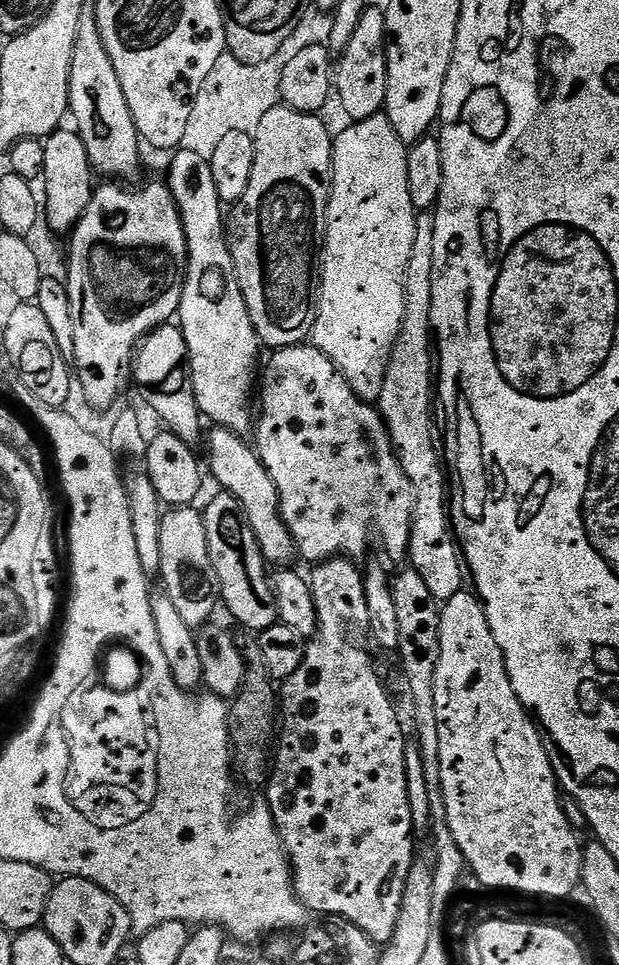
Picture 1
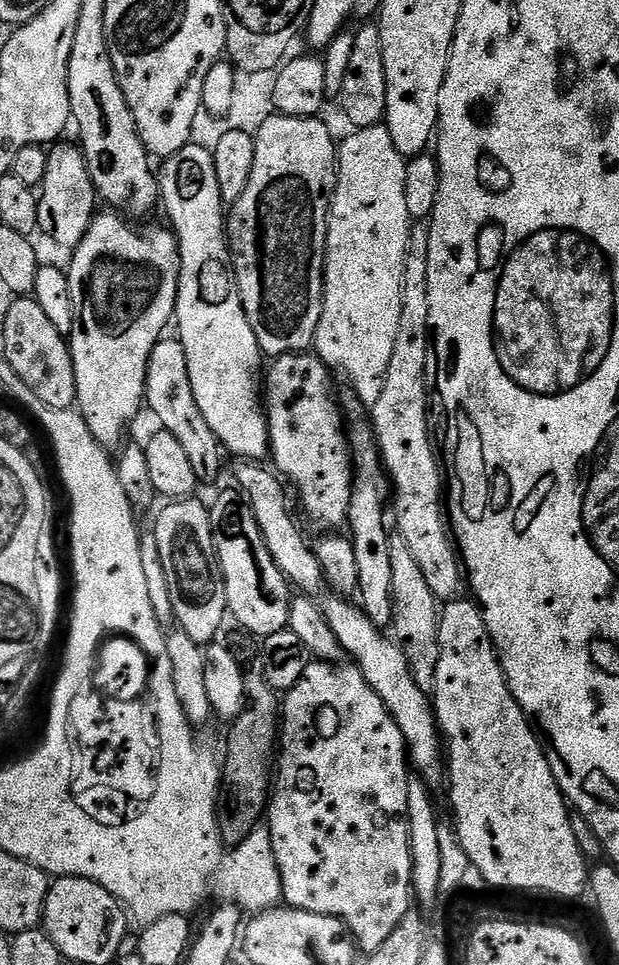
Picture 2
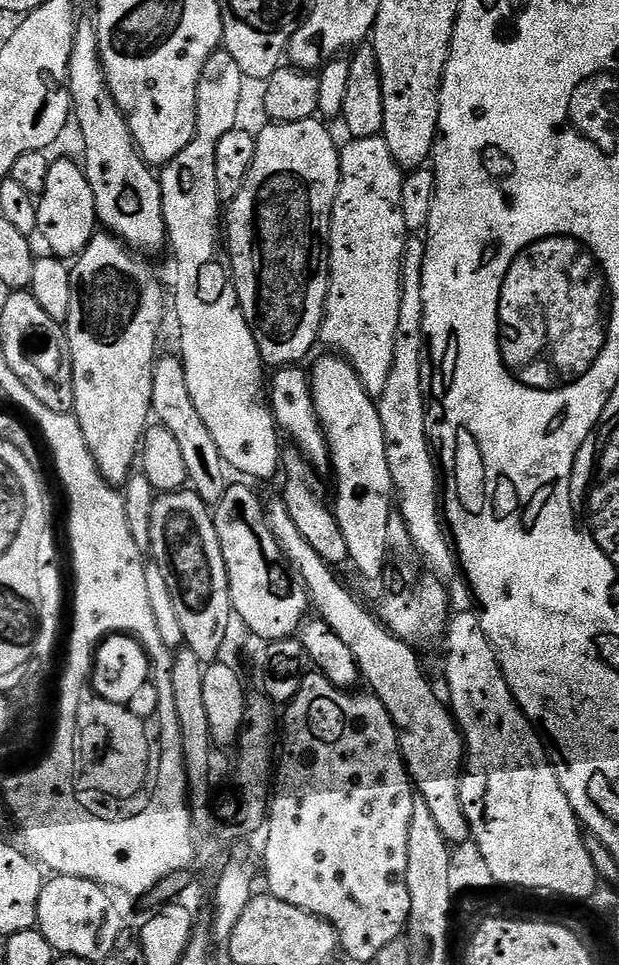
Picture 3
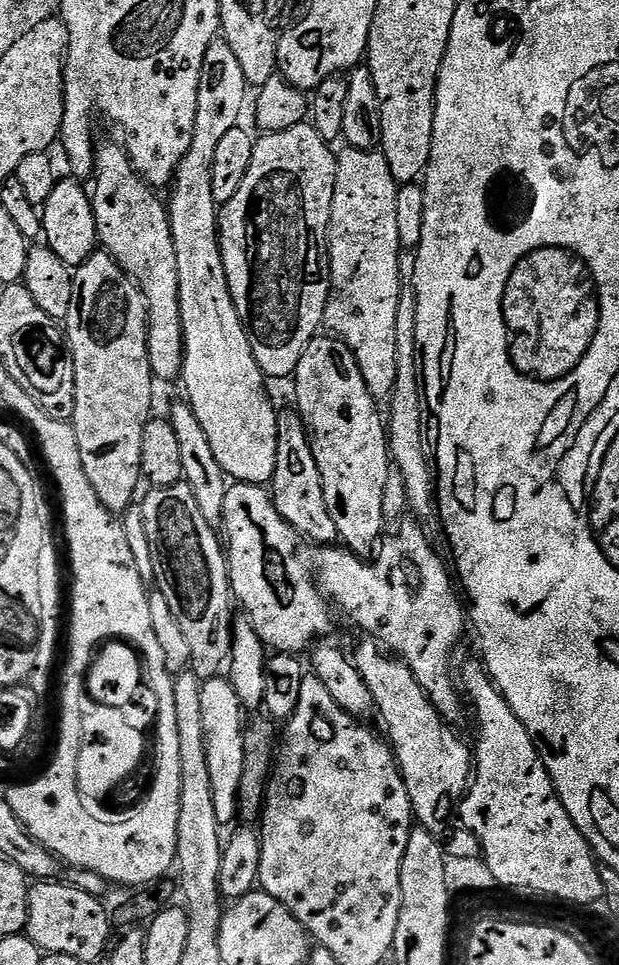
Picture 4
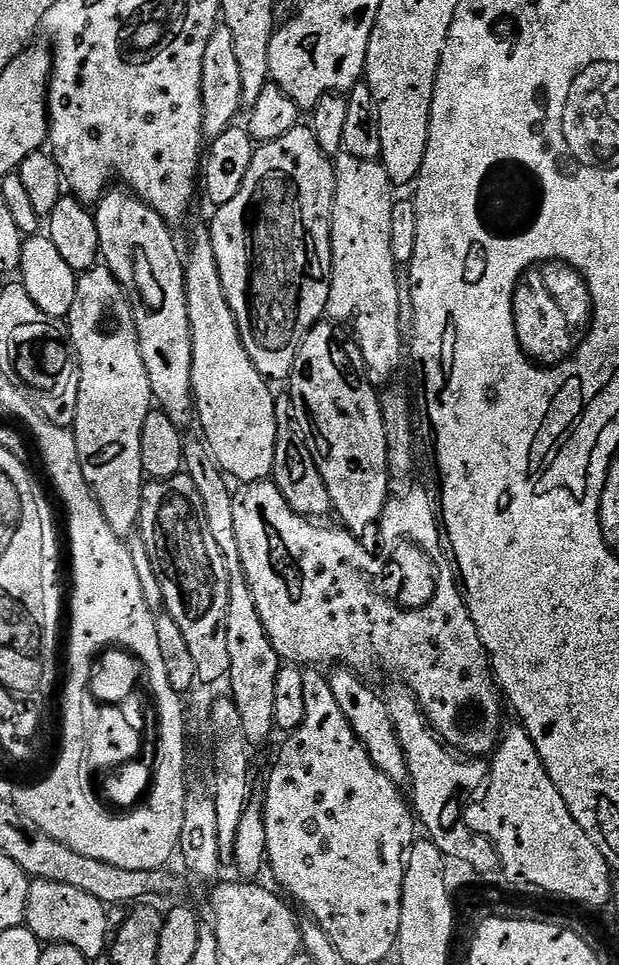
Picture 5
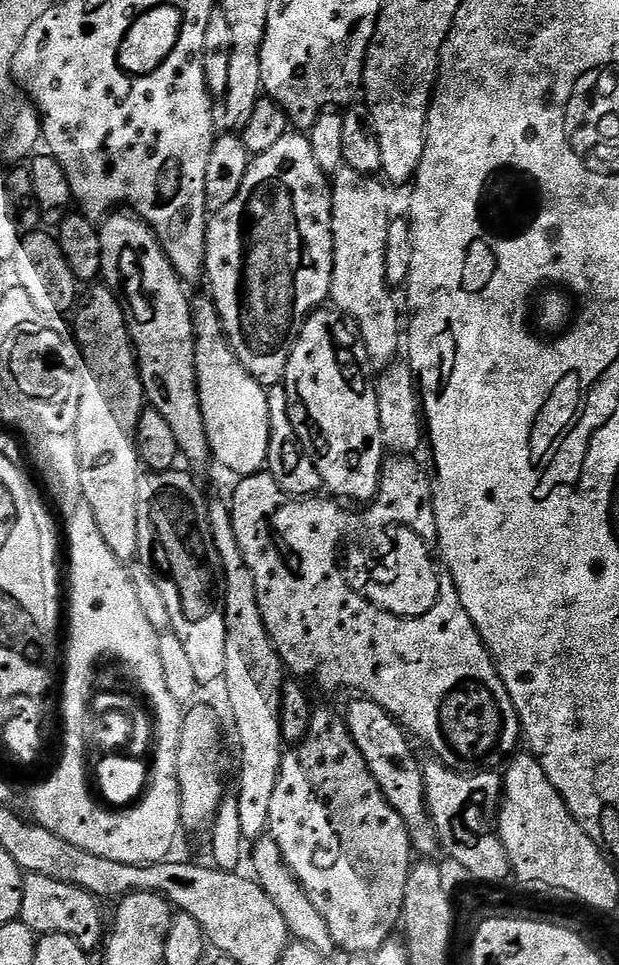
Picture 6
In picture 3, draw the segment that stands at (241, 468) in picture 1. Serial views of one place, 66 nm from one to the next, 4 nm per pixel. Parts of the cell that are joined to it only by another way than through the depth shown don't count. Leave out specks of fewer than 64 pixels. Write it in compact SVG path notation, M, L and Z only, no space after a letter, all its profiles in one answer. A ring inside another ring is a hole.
M283 499L268 500L266 504L268 525L284 551L285 561L293 572L299 576L315 615L342 638L350 654L360 667L363 683L369 684L371 695L376 696L390 714L396 727L400 753L408 768L408 776L414 785L415 795L426 798L438 830L448 839L449 845L467 844L470 840L468 819L460 805L460 778L464 766L464 737L456 727L449 705L432 689L420 660L416 657L417 649L400 637L395 636L383 623L351 592L344 588L342 581L336 577L337 569L327 564L320 557L318 550L302 538L290 510L286 510Z

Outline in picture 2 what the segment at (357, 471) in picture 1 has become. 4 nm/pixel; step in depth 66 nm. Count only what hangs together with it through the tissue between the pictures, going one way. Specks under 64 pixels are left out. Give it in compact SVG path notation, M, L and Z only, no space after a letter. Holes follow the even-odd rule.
M291 352L285 356L277 356L271 361L272 364L267 365L266 379L262 384L262 396L266 401L266 415L268 417L268 433L270 434L270 442L268 443L270 449L270 460L273 460L275 471L279 473L281 477L289 485L292 484L296 487L296 492L300 495L300 504L304 507L304 512L313 520L316 524L321 524L324 530L340 530L347 525L348 511L350 510L350 498L352 497L352 477L354 475L354 465L352 463L352 449L350 447L350 436L346 431L346 424L344 428L344 419L346 419L345 413L342 411L341 405L338 403L338 396L332 393L332 376L327 364L315 354L309 354L308 352Z

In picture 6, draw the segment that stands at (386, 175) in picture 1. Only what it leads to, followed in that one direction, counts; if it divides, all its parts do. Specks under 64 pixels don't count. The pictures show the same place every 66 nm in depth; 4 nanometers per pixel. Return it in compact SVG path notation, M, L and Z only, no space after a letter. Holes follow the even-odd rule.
M347 166L335 173L331 185L332 241L336 247L336 265L332 271L330 300L336 303L333 305L339 311L360 325L373 369L383 370L397 359L396 351L402 348L400 312L396 309L393 289L386 278L386 234L394 218L394 212L388 205L389 189L383 179L367 176Z

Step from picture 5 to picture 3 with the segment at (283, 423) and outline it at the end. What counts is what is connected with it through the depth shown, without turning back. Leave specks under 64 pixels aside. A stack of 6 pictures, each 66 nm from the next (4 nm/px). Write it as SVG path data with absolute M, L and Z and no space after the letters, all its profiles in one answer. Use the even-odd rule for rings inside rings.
M288 446L282 452L282 477L284 476L284 493L282 499L286 510L290 510L290 518L294 518L294 526L302 533L302 538L318 550L318 554L327 564L333 566L349 563L346 550L346 538L342 538L342 530L336 521L336 513L324 501L324 492L320 489L320 480L316 477L317 469L311 460L295 446Z

